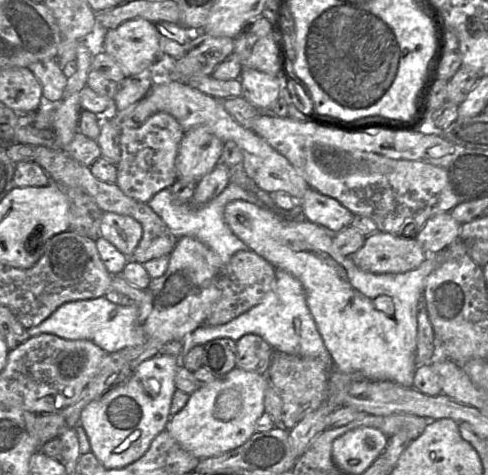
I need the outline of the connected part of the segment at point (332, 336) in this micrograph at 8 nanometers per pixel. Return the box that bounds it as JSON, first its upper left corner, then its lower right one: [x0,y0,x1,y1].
[224,199,467,387]

